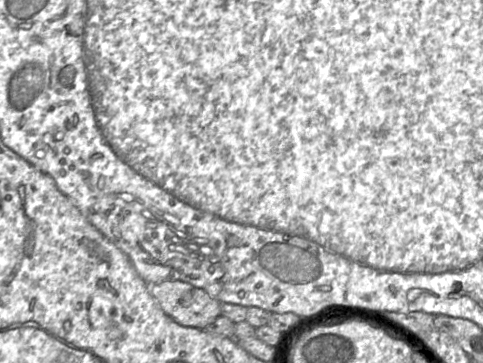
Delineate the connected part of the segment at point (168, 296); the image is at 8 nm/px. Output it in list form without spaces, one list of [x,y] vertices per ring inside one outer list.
[[[188,282],[149,283],[152,296],[161,309],[183,326],[206,328],[221,315],[221,302]]]

